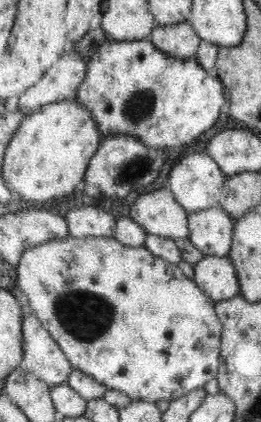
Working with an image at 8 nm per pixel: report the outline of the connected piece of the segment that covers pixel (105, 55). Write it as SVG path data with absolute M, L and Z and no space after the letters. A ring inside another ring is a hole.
M149 38L135 41L115 41L103 43L86 62L86 73L75 92L75 103L88 111L94 120L100 136L135 136L149 148L173 152L173 148L199 138L209 130L225 103L225 94L218 77L207 72L195 57L187 60L170 58L160 52Z

